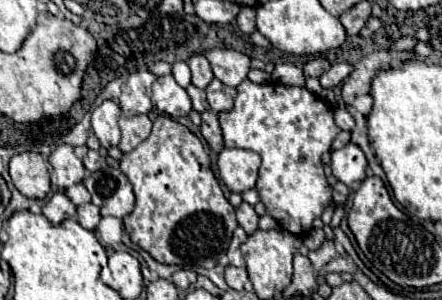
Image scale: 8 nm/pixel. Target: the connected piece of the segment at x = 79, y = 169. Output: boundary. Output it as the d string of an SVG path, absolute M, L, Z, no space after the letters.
M59 145L49 157L52 168L52 176L57 187L61 191L69 189L75 183L81 183L85 179L85 165L75 155L71 145Z

